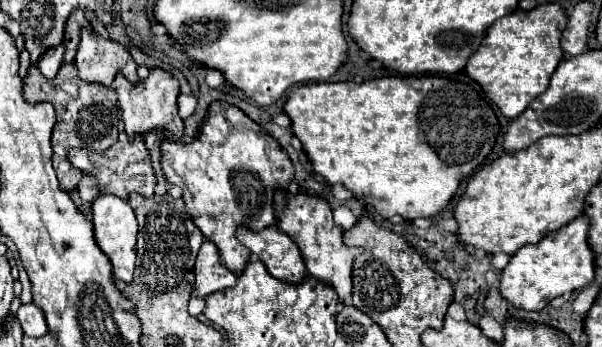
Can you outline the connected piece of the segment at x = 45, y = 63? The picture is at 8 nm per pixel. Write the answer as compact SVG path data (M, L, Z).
M58 44L58 46L54 46L54 48L48 48L48 50L38 58L36 68L38 68L48 80L52 80L52 78L56 76L58 68L62 66L62 58L64 58L64 46Z

